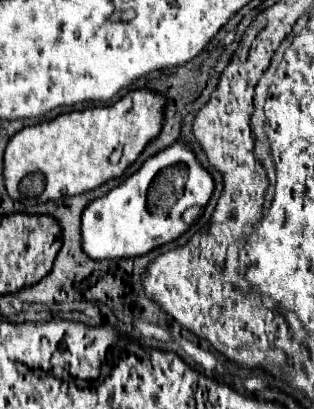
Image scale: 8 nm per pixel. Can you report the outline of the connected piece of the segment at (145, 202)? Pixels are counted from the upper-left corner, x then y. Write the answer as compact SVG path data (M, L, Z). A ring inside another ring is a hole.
M174 142L172 146L164 148L156 156L148 158L142 168L132 174L124 184L110 190L106 196L90 202L82 214L82 248L94 260L116 260L116 258L130 258L148 254L152 248L168 244L176 240L182 232L188 230L188 224L182 220L182 214L190 206L206 206L214 192L214 178L212 174L198 162L194 150L186 142Z

